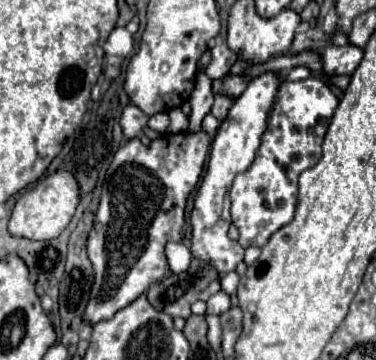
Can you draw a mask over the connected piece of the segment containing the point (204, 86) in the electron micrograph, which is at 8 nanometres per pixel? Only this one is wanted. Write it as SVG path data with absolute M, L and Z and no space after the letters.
M205 52L203 58L201 58L201 72L197 74L197 84L195 84L195 90L189 98L189 104L191 104L189 132L199 132L201 130L201 120L209 114L209 110L213 106L211 80L205 76L205 64L209 64L209 52Z

